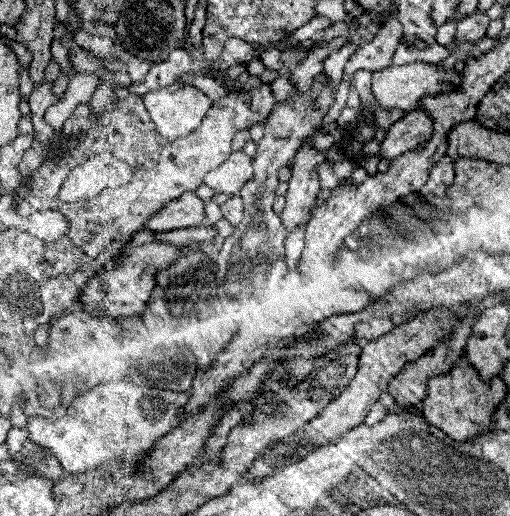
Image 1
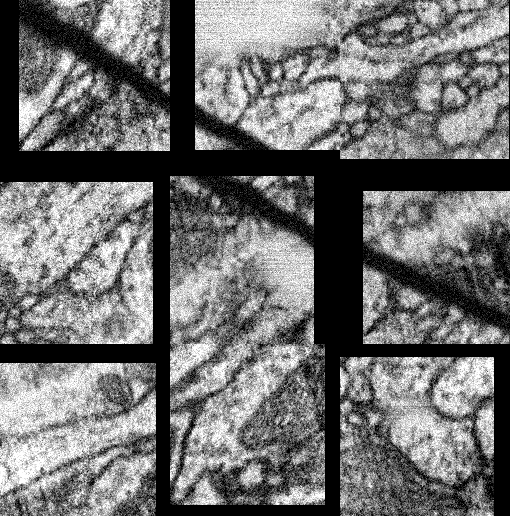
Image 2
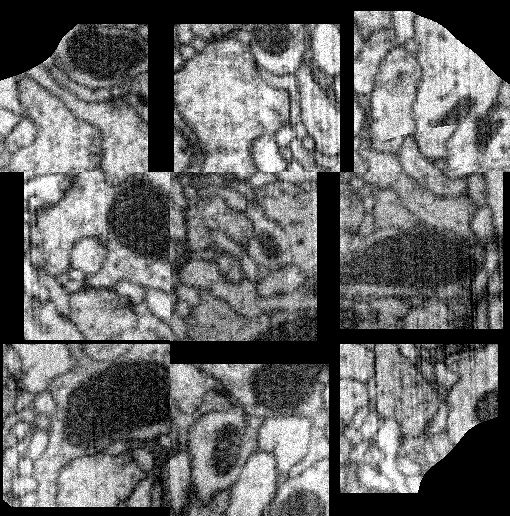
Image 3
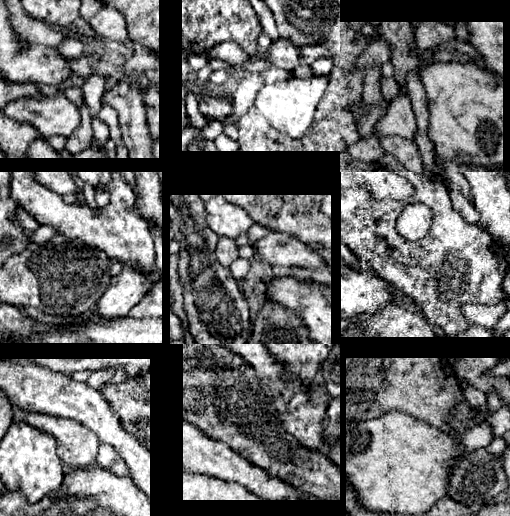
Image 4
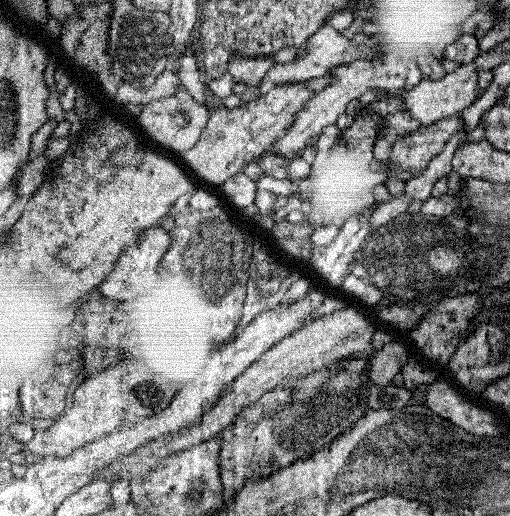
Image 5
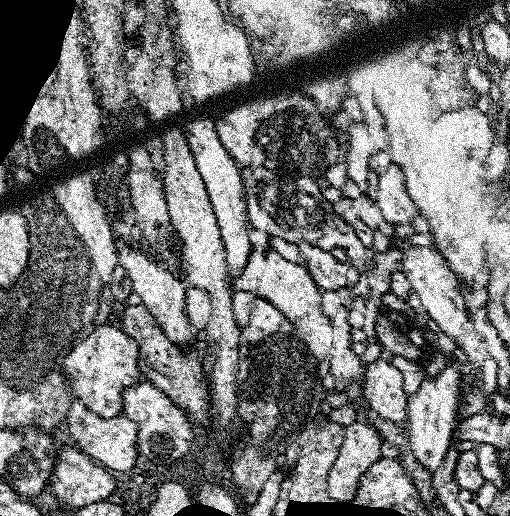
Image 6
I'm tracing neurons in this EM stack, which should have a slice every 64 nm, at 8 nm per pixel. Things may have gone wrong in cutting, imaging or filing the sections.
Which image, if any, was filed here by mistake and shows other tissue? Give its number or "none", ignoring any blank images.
3

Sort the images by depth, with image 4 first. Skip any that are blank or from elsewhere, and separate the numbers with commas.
4, 1, 6, 5, 2

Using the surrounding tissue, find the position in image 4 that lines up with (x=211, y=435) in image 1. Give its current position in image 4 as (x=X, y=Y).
(x=309, y=442)

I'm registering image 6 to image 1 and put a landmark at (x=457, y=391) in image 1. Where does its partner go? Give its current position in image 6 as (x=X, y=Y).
(x=122, y=367)

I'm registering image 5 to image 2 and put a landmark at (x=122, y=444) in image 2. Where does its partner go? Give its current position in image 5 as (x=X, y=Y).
(x=158, y=444)

